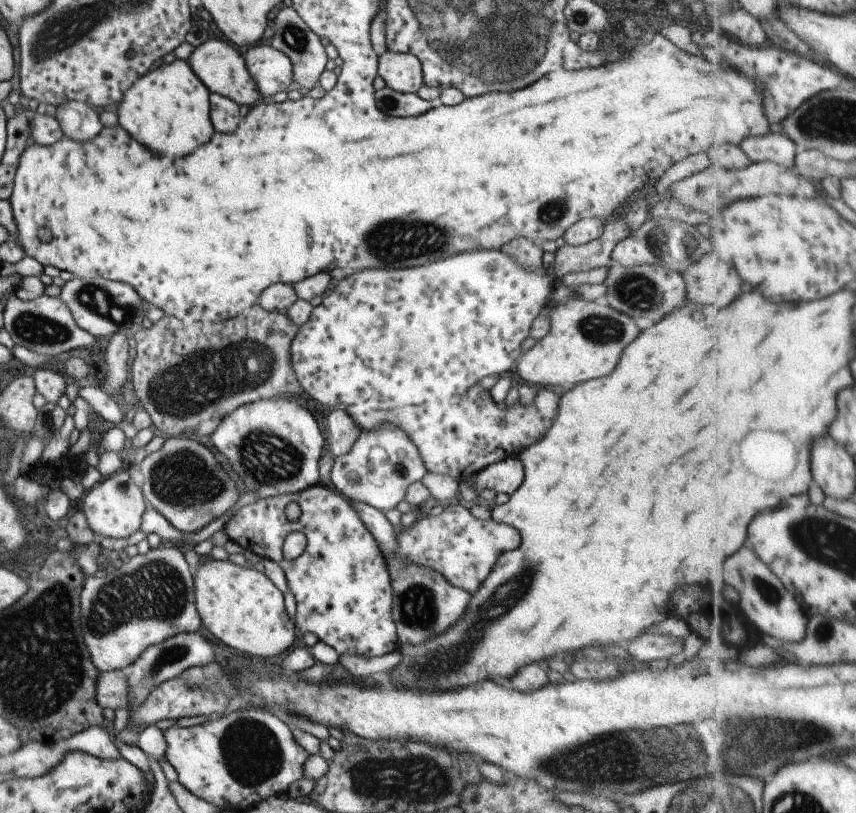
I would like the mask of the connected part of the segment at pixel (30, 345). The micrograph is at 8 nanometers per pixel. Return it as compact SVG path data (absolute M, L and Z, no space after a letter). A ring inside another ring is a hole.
M45 295L29 301L9 296L2 311L2 329L7 331L13 345L56 359L69 350L90 346L95 340L72 322L71 314L56 297Z

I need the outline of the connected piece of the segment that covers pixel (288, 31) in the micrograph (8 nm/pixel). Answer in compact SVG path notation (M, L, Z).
M284 6L271 17L273 21L273 36L268 41L270 46L285 54L292 64L292 80L297 83L301 89L312 89L318 85L318 78L325 70L325 64L328 61L324 48L321 46L320 37L307 28L307 24L299 18L291 6Z

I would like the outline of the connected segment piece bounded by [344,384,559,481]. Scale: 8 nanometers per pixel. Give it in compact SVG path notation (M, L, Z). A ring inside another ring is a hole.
M473 384L459 396L444 400L405 406L391 410L361 412L357 406L345 406L345 413L359 430L371 430L379 424L392 424L403 430L413 442L427 472L448 475L464 481L487 466L517 455L525 446L541 440L557 414L559 396L538 387L533 406L515 404L501 410L481 384Z

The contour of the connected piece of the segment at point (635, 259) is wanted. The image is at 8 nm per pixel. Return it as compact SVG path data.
M647 222L635 228L629 235L619 239L610 253L611 260L623 267L634 265L654 265L657 258L651 252L653 248L647 245Z

